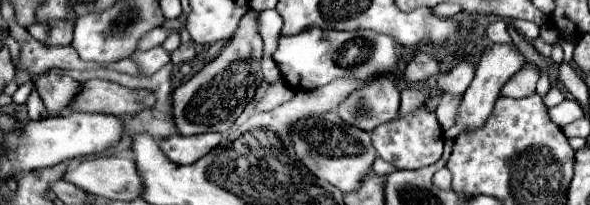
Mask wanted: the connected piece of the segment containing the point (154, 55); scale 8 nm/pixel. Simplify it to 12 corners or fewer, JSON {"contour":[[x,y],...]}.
{"contour":[[153,47],[131,57],[143,75],[153,75],[171,61],[171,53]]}

